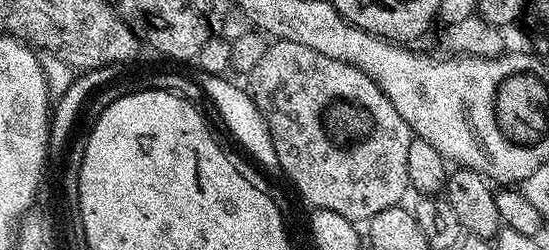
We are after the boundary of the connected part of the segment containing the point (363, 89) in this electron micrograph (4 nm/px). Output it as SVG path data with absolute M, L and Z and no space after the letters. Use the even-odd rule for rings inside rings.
M274 40L266 44L263 59L259 59L259 63L255 63L255 67L247 74L247 81L249 81L247 92L253 98L255 107L261 112L267 130L270 131L280 172L285 173L286 179L297 188L298 195L309 204L309 207L335 211L335 215L343 215L343 219L354 223L365 223L370 217L379 215L379 211L387 211L387 207L395 207L404 202L405 192L410 192L411 189L407 175L407 147L411 147L415 134L403 119L403 115L395 111L395 103L391 103L391 99L387 99L381 88L366 73L359 71L359 67L348 65L339 59L327 59L327 55L311 51L311 47L303 47L303 43Z

